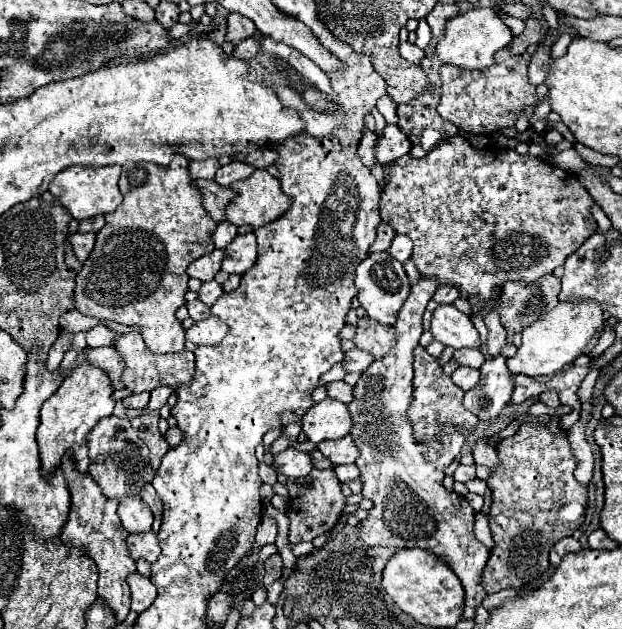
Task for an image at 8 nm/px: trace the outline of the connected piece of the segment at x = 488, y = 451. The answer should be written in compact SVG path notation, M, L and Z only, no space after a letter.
M477 440L477 442L475 442L475 446L473 446L473 456L475 456L475 464L483 464L483 466L487 466L487 468L493 468L493 466L499 464L495 448L493 448L489 442L485 442L485 440Z

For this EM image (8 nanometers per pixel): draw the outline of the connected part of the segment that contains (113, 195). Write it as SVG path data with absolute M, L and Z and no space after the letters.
M71 166L61 170L49 184L49 192L67 208L67 212L75 220L87 220L97 214L113 212L123 196L117 188L117 180L121 174L121 166L105 166L105 168L85 168L85 166Z

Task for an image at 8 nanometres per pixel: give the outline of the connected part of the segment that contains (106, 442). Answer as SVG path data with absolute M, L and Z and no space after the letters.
M109 416L99 420L97 426L91 430L91 434L87 436L87 446L89 446L89 474L101 486L103 494L109 500L121 502L125 496L141 494L143 484L151 482L155 476L155 470L149 464L149 448L145 448L145 442L137 436L127 418Z

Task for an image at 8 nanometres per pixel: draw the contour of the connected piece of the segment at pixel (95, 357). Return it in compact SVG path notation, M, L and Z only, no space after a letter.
M109 346L109 348L87 348L85 350L85 360L97 368L101 368L109 380L111 380L111 386L115 390L123 388L123 382L121 382L121 372L125 368L123 360L119 358L119 354Z

